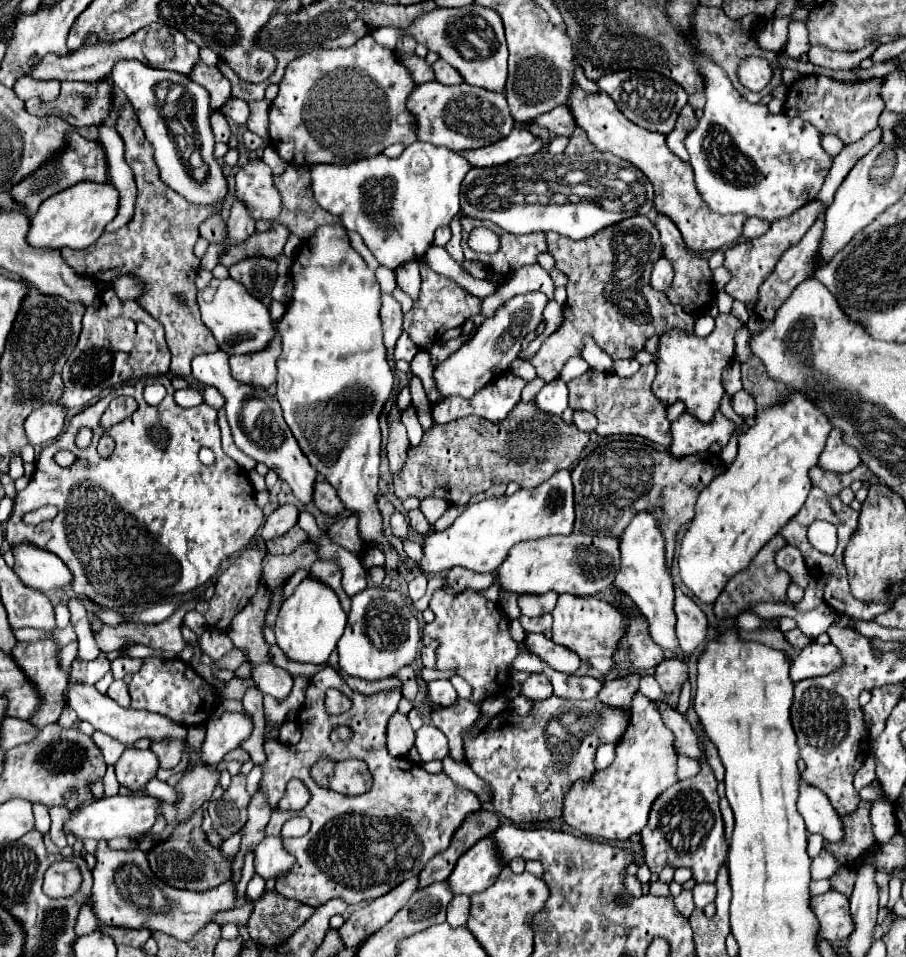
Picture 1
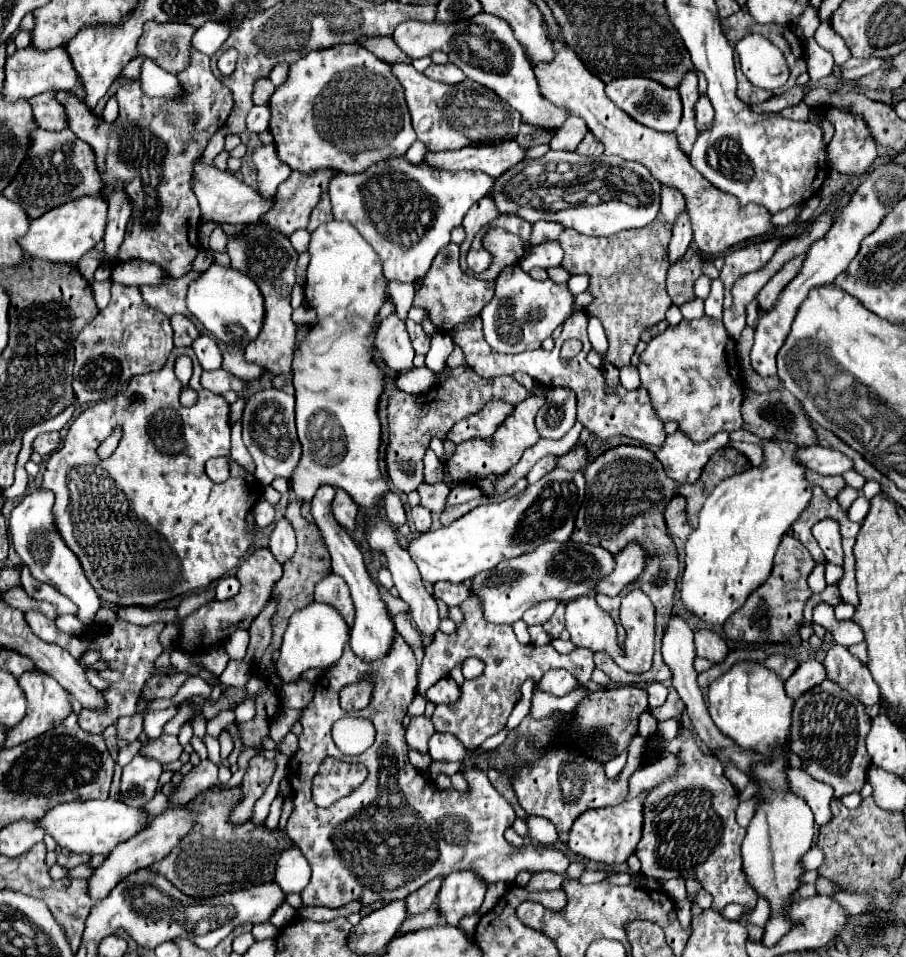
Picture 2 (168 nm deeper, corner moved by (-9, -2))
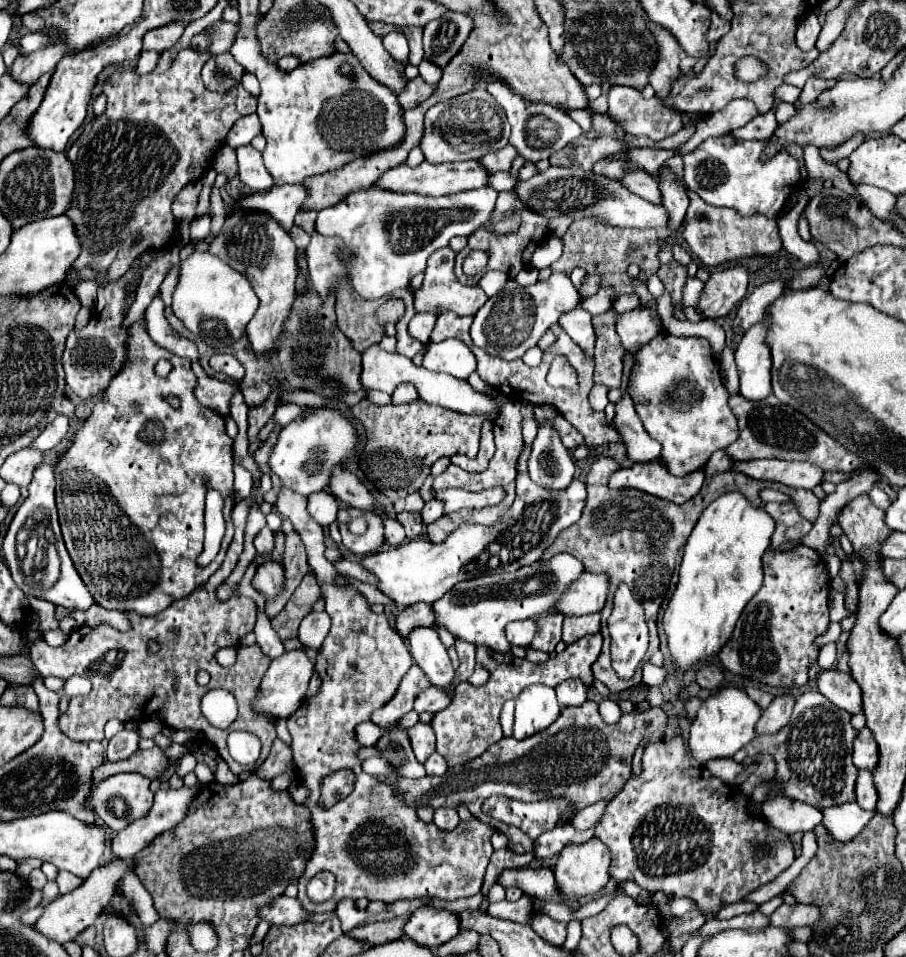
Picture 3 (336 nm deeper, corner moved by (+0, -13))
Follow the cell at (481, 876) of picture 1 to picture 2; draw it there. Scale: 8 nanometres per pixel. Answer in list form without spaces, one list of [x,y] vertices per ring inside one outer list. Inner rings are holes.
[[[470,870],[446,876],[438,894],[438,908],[446,918],[446,924],[458,926],[462,916],[476,912],[484,900],[486,888],[488,884],[480,882]]]

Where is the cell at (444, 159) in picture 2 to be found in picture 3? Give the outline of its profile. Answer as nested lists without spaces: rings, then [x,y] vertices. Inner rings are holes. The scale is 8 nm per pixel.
[[[423,161],[417,167],[409,165],[399,165],[383,173],[377,181],[375,187],[383,187],[387,191],[395,193],[417,193],[417,195],[431,195],[431,197],[441,197],[441,195],[451,195],[459,191],[471,191],[487,185],[489,173],[477,163],[477,161],[461,161],[461,163],[443,163],[443,165],[431,165]]]

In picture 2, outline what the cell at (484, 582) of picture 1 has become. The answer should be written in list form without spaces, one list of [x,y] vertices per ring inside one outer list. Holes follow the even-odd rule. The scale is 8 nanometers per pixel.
[[[436,582],[434,584],[434,596],[440,598],[442,602],[446,602],[448,606],[458,606],[460,602],[464,602],[470,594],[468,594],[468,582]]]

